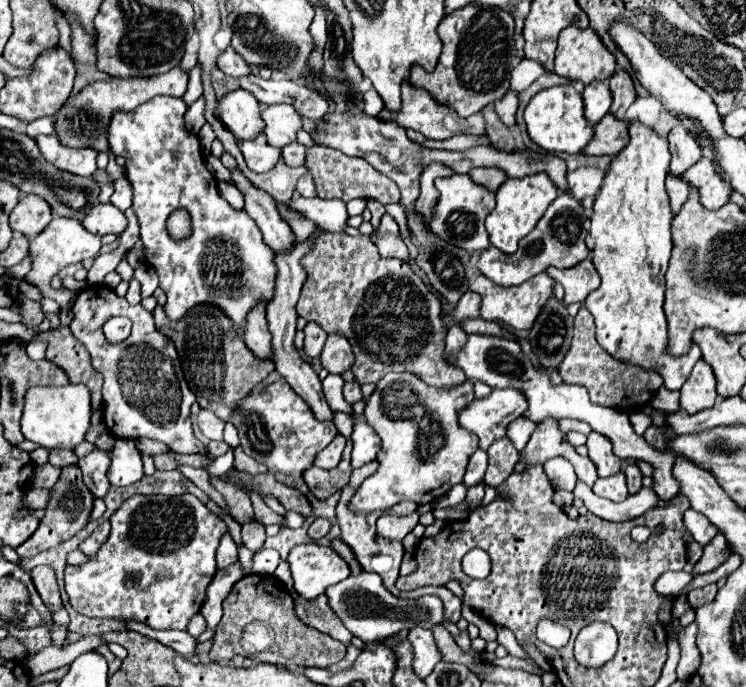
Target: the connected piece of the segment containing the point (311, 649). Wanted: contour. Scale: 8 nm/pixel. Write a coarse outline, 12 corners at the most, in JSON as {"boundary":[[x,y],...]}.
{"boundary":[[248,574],[224,600],[210,660],[240,654],[248,622],[272,626],[258,662],[328,668],[346,646],[306,626],[274,576]]}

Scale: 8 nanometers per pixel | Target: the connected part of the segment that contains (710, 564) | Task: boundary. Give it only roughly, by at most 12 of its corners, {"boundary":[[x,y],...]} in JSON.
{"boundary":[[722,532],[706,546],[694,574],[718,568],[730,556]]}

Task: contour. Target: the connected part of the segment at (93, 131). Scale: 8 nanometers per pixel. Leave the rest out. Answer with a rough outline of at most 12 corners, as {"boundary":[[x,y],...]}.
{"boundary":[[188,72],[88,84],[68,98],[56,134],[70,146],[108,150],[116,110],[156,94],[182,96]]}

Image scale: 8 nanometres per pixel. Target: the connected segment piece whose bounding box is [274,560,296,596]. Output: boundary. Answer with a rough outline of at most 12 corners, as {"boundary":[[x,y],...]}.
{"boundary":[[286,560],[278,564],[276,576],[292,596],[294,590],[290,590],[290,564]]}

